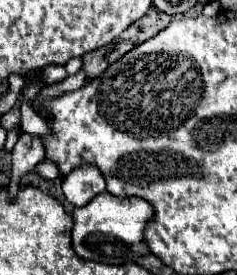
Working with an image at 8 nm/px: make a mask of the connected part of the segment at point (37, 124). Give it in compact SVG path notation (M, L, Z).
M23 91L20 92L18 99L21 102L21 131L39 136L49 134L50 128L47 122L31 108L29 102L23 99Z

